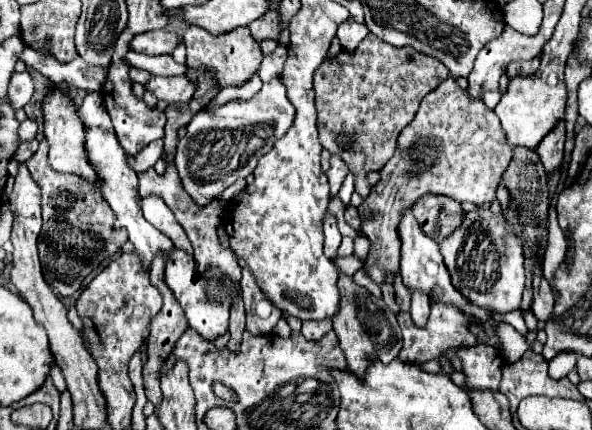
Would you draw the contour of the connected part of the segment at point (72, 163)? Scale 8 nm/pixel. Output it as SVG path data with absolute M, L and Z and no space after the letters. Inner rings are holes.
M52 88L50 96L44 102L44 136L48 140L48 164L54 172L60 174L76 174L86 178L88 182L96 180L92 166L86 162L86 154L82 150L82 124L74 114L74 104L70 96L66 96L60 88Z

